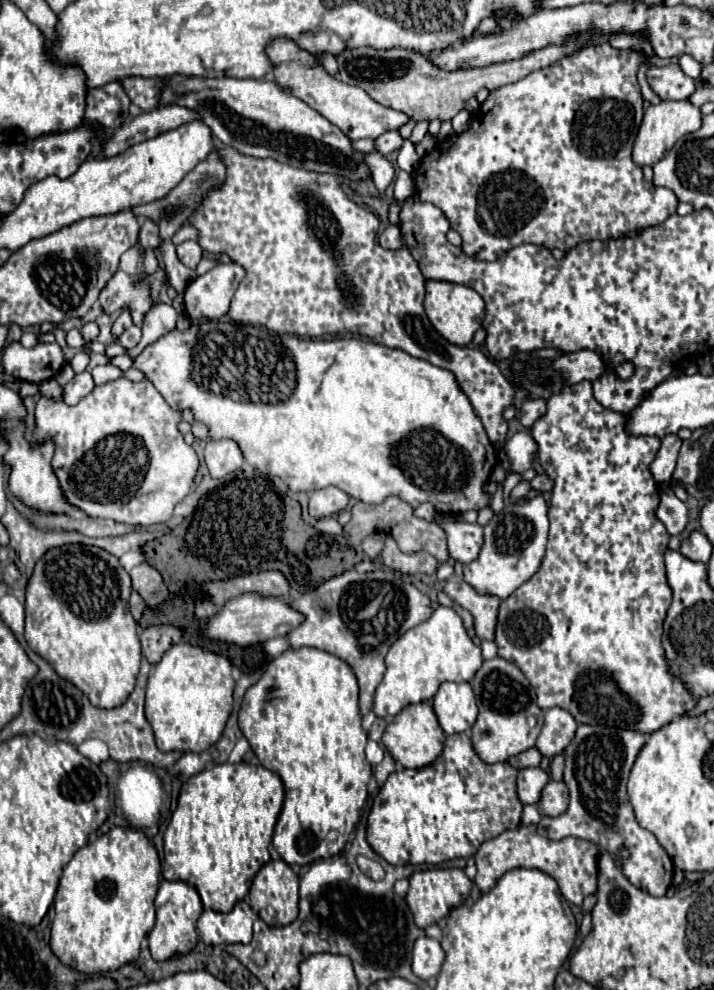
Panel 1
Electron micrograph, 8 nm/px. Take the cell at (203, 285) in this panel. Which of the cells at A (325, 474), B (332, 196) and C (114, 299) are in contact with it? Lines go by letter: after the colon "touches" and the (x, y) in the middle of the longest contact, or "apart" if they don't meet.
A: touches (208, 319)
B: touches (239, 282)
C: apart

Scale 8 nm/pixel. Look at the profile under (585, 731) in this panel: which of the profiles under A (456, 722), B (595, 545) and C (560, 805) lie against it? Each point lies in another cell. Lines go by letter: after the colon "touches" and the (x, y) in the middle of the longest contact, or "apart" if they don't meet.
A: apart
B: touches (614, 727)
C: touches (567, 806)

